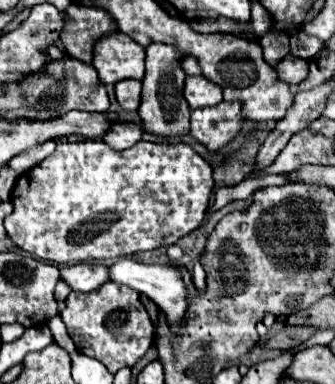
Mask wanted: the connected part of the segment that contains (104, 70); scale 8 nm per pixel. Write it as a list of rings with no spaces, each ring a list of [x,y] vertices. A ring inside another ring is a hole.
[[[111,33],[95,45],[93,67],[103,83],[119,83],[123,79],[143,79],[145,75],[145,49],[131,37]]]

